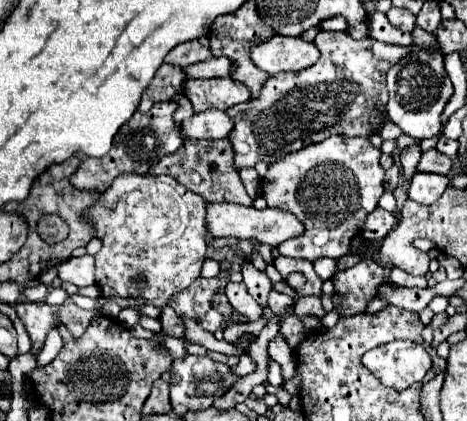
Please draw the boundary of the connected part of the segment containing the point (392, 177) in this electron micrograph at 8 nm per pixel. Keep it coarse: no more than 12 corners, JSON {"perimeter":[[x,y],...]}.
{"perimeter":[[400,168],[386,170],[386,190],[394,192],[400,182]]}

